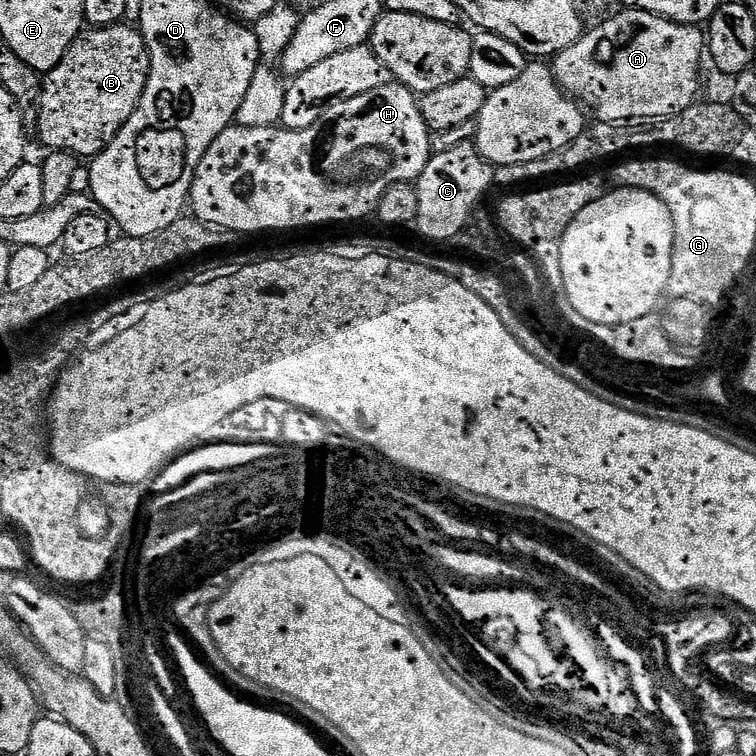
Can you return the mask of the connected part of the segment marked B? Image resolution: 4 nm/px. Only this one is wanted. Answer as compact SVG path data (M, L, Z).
M121 22L118 24L110 24L107 28L93 27L88 31L76 37L75 42L69 46L66 55L60 59L60 65L43 77L38 107L35 109L35 112L37 111L36 128L40 131L40 140L45 144L46 149L71 153L77 158L83 158L83 156L95 158L103 152L105 146L120 132L121 126L128 121L130 114L134 114L134 110L142 98L144 87L148 81L148 47L144 44L144 38L140 34L139 27L132 25L131 28L128 22Z

